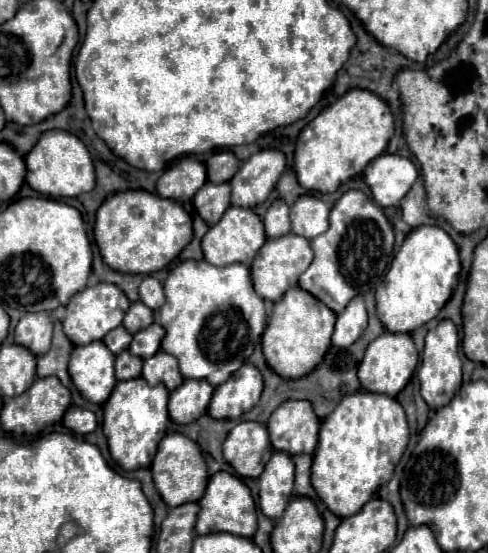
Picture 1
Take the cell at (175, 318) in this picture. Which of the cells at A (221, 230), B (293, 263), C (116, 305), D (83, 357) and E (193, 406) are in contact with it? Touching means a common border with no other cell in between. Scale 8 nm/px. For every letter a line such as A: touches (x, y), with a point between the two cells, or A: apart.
A: touches (226, 264)
B: touches (254, 288)
C: apart
D: apart
E: touches (201, 379)

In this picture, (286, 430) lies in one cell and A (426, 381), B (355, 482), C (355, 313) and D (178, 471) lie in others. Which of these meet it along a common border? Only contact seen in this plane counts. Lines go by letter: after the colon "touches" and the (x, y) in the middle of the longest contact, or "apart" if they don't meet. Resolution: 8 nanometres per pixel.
A: apart
B: touches (318, 437)
C: apart
D: apart

